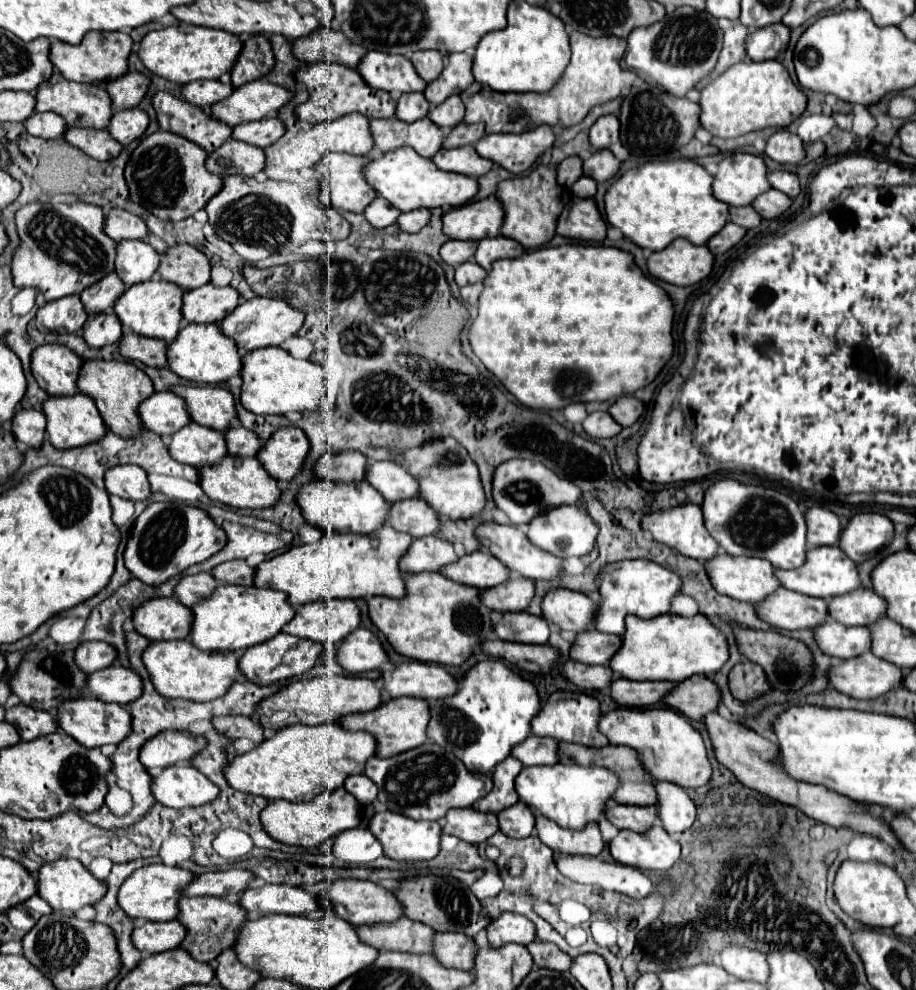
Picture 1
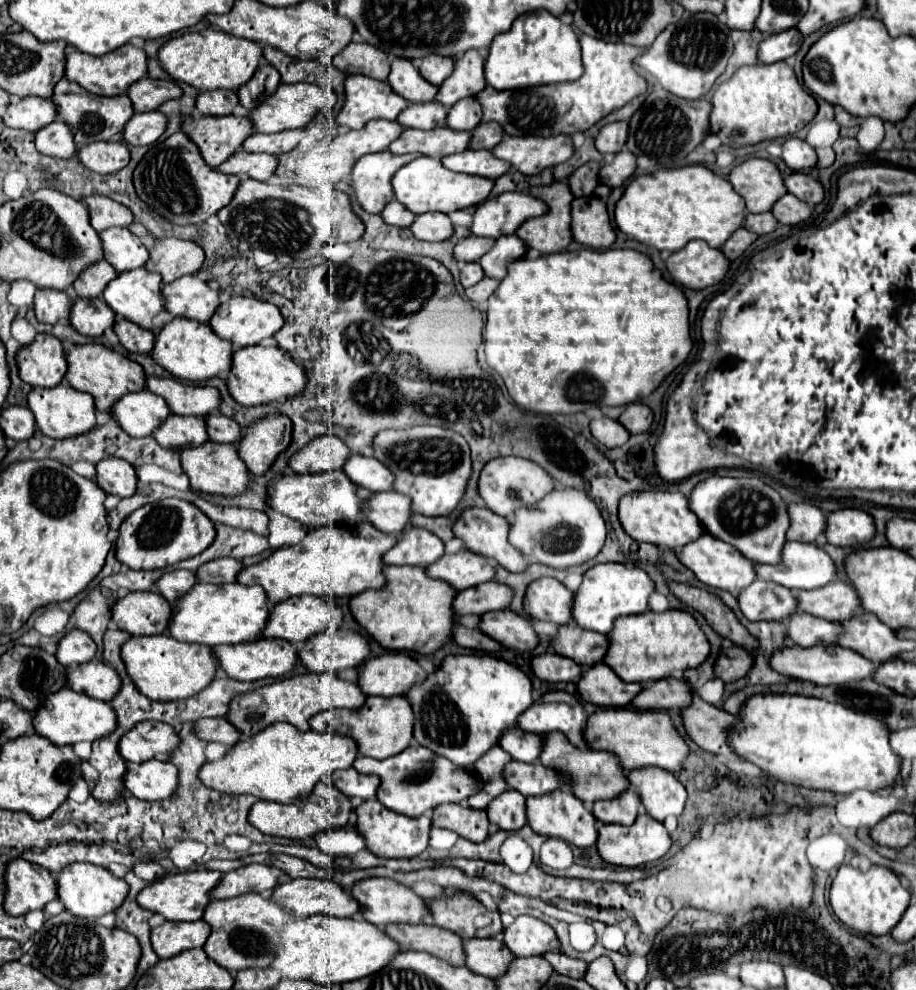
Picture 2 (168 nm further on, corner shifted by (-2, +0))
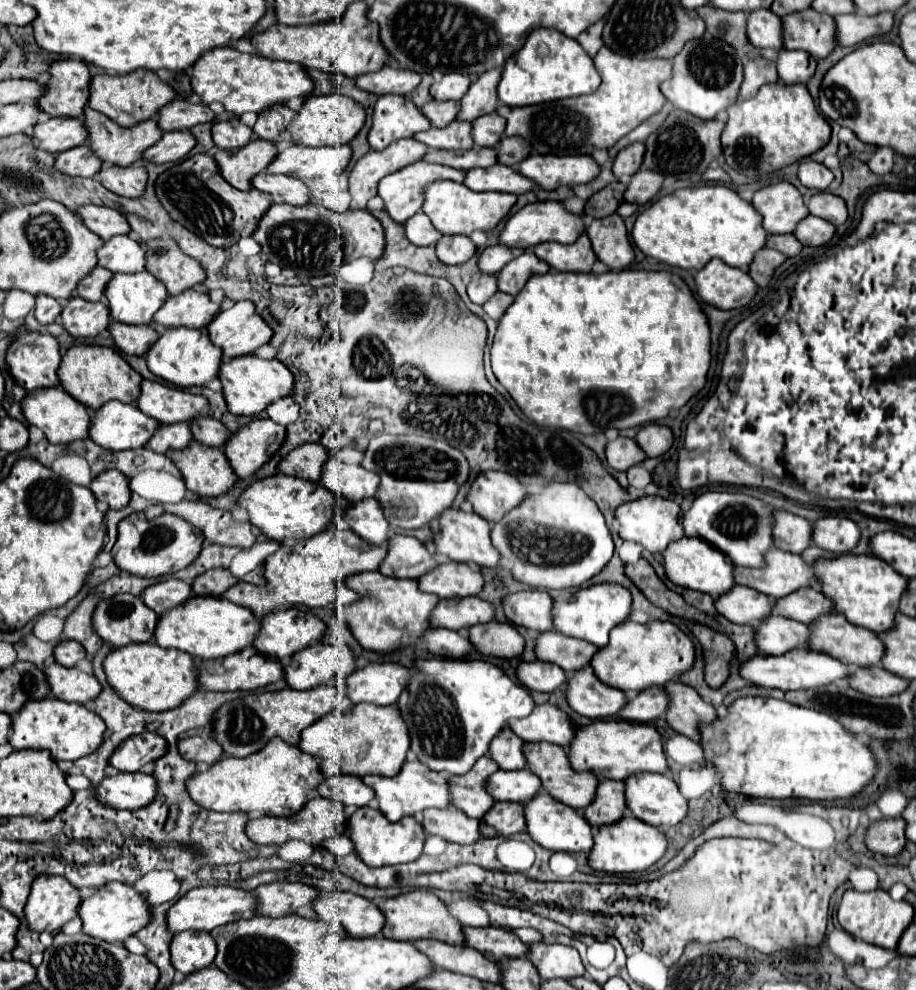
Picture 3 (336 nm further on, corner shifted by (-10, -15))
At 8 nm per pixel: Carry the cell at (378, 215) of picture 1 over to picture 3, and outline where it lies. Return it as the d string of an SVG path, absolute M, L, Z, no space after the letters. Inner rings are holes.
M419 211L411 219L407 219L403 223L403 229L405 229L407 239L415 245L435 245L437 237L441 237L441 233L429 223L429 217L423 211Z

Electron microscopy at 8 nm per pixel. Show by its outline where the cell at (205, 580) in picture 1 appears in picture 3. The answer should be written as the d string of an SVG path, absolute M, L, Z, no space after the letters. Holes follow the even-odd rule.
M167 579L167 581L155 583L155 585L147 587L141 595L143 603L147 607L151 607L157 615L163 615L171 607L177 607L191 597L193 597L191 585L187 581L179 581L179 579Z

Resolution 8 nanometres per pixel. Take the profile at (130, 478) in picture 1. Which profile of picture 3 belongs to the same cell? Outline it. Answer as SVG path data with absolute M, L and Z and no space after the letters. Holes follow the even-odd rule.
M117 469L103 471L91 483L91 491L95 493L97 501L107 501L111 509L123 509L131 501L129 479L121 475Z

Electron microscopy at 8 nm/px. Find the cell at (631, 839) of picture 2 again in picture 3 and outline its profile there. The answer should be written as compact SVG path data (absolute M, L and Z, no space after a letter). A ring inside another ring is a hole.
M627 815L617 823L617 827L601 827L595 835L593 851L589 853L589 865L595 871L605 873L637 873L647 871L651 865L655 865L667 851L667 837L655 829L653 825L641 823L637 817Z

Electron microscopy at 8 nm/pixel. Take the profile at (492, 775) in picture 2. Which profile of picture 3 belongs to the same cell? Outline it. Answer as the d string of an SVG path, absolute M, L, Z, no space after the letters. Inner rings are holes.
M483 757L469 773L451 777L453 795L457 795L457 809L473 819L483 819L483 815L495 805L495 799L485 791L485 783L497 769L499 765L493 759Z

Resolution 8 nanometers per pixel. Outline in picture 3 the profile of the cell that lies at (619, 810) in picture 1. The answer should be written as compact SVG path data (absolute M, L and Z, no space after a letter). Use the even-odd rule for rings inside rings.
M603 779L597 793L597 803L585 809L585 819L589 819L589 825L597 829L621 821L625 817L625 811L625 783L613 783L609 779Z

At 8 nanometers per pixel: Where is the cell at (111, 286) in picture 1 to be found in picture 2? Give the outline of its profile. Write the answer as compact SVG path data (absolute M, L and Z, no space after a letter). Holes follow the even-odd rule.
M99 260L81 272L81 276L73 282L73 288L81 298L101 296L103 288L109 284L109 280L113 280L113 276L117 276L115 268L107 260Z

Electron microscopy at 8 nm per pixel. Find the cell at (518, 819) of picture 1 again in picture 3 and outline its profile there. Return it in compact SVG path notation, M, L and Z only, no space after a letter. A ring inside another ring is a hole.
M501 803L481 819L481 833L485 837L511 837L515 833L525 833L525 811L521 803Z

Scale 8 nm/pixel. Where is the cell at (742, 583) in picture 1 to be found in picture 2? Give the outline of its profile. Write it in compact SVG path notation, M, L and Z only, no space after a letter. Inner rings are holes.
M707 532L703 536L699 536L697 540L693 540L693 544L685 544L685 548L681 548L675 554L681 560L681 564L685 564L703 584L719 588L719 590L727 590L733 596L755 580L753 562L749 558L745 558L743 554L739 554L731 544L725 544L723 540L719 540Z

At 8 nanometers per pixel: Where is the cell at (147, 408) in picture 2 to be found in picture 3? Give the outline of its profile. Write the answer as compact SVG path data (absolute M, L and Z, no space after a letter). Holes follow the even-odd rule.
M109 401L95 413L89 437L105 449L125 451L145 447L157 429L159 421L143 415L139 407Z

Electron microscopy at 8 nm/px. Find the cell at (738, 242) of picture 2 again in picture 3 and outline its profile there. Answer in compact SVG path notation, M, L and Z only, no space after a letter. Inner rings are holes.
M763 247L761 251L755 253L755 257L753 257L747 273L751 275L751 279L753 279L757 285L765 287L767 281L769 281L769 277L771 277L771 273L773 273L773 269L775 269L777 265L781 265L785 259L787 259L787 257L781 255L779 251L773 251L773 249L769 249L769 247Z

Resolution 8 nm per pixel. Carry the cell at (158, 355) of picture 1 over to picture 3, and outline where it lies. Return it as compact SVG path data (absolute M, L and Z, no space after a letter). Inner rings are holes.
M113 321L109 327L115 347L127 355L147 355L149 347L159 339L159 335L151 327L131 327L125 323Z

